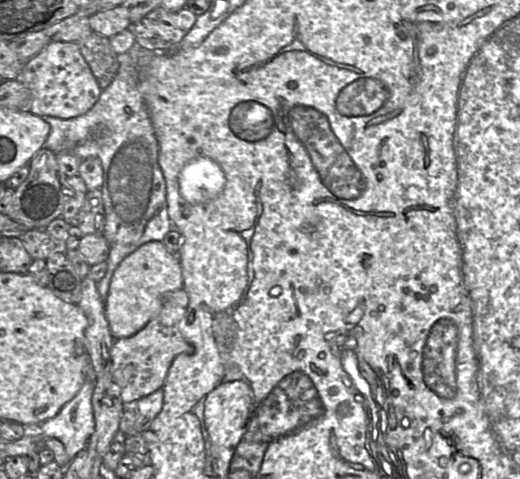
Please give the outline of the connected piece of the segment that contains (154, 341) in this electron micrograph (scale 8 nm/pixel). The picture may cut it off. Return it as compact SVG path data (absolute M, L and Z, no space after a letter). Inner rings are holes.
M182 288L164 295L159 313L140 331L130 337L116 339L111 349L112 374L120 387L123 403L131 403L163 388L173 360L188 350L181 334L180 322L187 310L189 297Z

